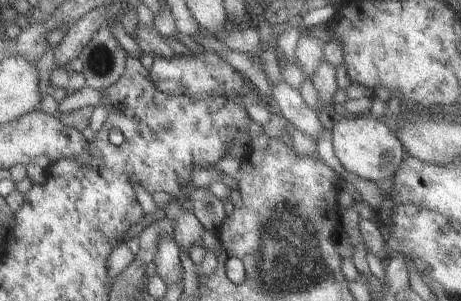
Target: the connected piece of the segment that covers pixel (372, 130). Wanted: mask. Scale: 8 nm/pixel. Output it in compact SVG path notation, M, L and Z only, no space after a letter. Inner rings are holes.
M362 114L356 118L336 118L329 124L334 154L345 170L378 184L387 183L398 172L407 154L398 136L380 118Z

